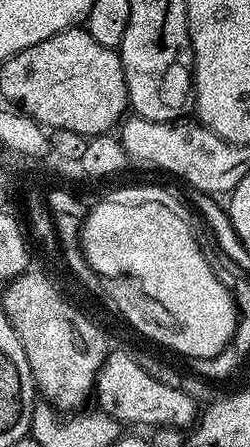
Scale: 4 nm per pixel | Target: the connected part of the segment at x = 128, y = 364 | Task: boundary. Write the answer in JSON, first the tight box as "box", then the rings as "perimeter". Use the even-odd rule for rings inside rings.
{"box":[97,352,201,431],"perimeter":[[[108,352],[107,362],[99,373],[97,382],[98,408],[116,417],[124,426],[151,425],[150,427],[171,426],[187,431],[196,424],[201,413],[198,405],[183,389],[174,389],[163,381],[158,381],[139,361],[134,361],[127,353]]]}

